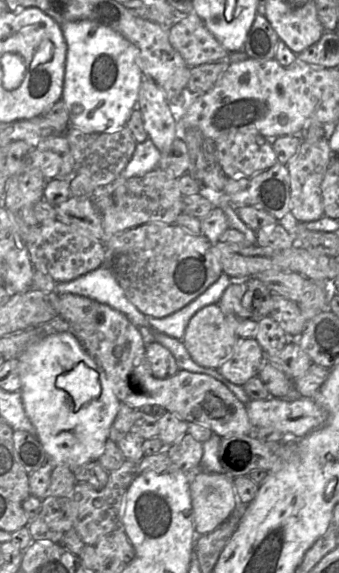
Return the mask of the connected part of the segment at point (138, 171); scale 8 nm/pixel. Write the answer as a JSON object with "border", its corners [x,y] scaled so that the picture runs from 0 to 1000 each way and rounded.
{"border":[[[434,241],[422,250],[404,250],[392,272],[357,304],[313,326],[333,333],[392,309],[419,309],[463,293],[475,274],[472,264],[454,250]]]}

